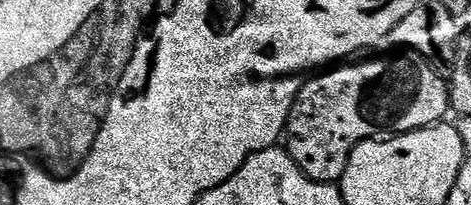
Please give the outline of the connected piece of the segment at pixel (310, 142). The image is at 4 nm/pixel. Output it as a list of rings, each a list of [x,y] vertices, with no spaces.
[[[402,49],[399,52],[399,55],[378,55],[375,59],[359,58],[345,65],[335,66],[314,77],[319,79],[311,78],[311,83],[307,82],[303,86],[286,122],[284,149],[312,181],[337,184],[348,165],[352,149],[365,139],[373,139],[375,136],[393,137],[409,131],[419,131],[421,127],[433,127],[447,118],[446,111],[448,115],[451,110],[447,80],[441,79],[426,64],[425,54],[414,49]]]

